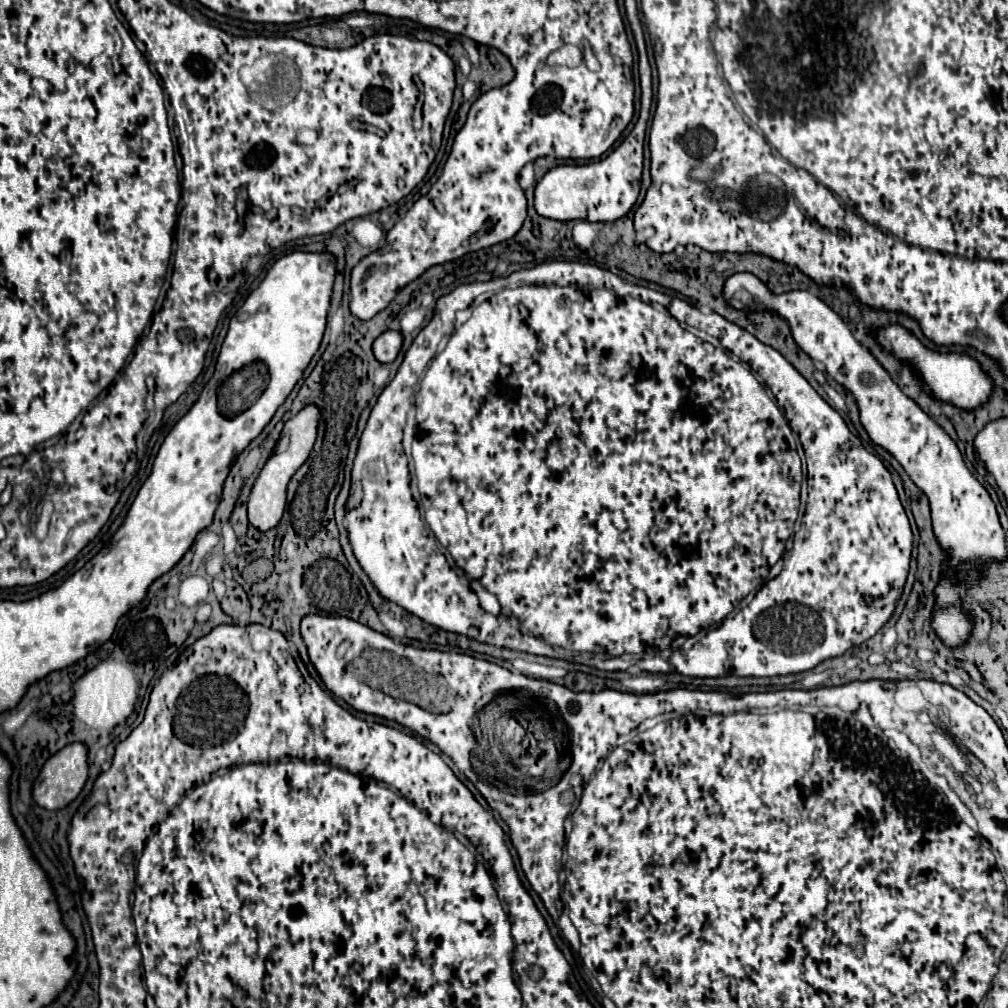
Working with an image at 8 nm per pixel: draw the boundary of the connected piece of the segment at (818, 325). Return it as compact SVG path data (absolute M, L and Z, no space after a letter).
M747 272L733 274L725 282L723 296L737 310L777 312L789 322L793 338L801 350L807 352L813 360L825 364L827 374L851 390L859 406L861 424L865 426L869 438L891 452L895 460L905 468L909 478L927 494L931 502L933 526L949 526L949 536L943 532L939 538L943 542L943 548L951 554L951 564L973 560L979 568L983 568L987 562L1005 560L1007 550L995 504L987 490L965 466L955 442L911 398L899 390L883 366L855 340L847 324L823 300L805 290L777 296L759 278Z

